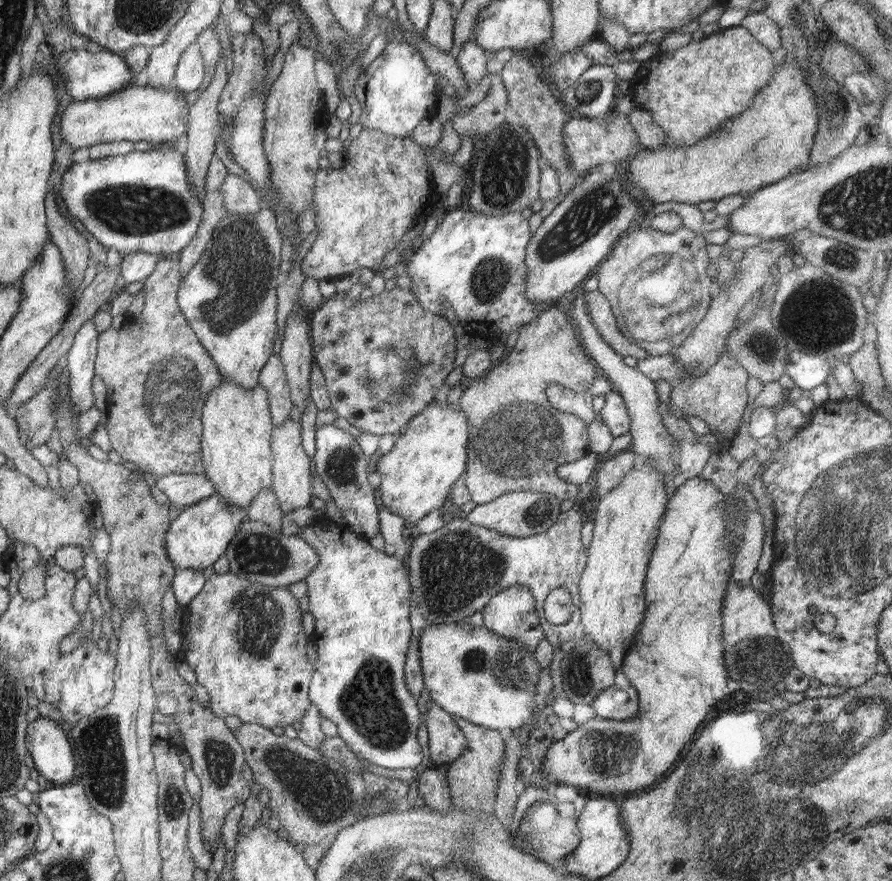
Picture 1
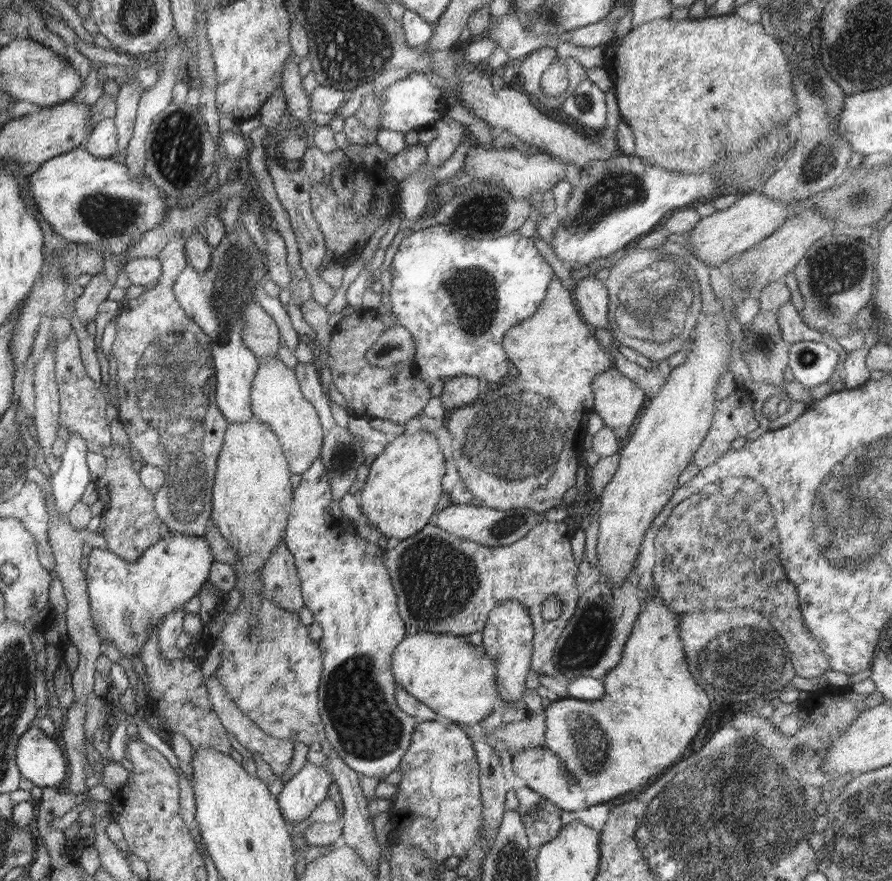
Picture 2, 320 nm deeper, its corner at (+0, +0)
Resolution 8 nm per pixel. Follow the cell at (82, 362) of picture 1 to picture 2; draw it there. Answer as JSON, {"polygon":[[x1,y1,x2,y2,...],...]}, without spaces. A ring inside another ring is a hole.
{"polygon":[[69,432,67,447,62,457,62,464,52,474,51,485,53,504,57,512,68,515,80,502,86,486,91,481,91,472,87,463,87,442,79,434]]}

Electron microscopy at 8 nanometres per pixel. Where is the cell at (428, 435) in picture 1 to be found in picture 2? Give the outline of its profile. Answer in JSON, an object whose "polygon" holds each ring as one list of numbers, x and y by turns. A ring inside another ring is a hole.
{"polygon":[[430,430,414,434,405,432,391,439,365,472,359,505,368,522,388,539,404,540,416,534,435,514,436,504,442,496,440,482,448,462]]}

